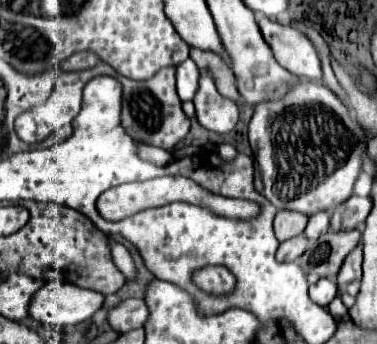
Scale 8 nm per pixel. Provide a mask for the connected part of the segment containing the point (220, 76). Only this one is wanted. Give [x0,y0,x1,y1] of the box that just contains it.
[190,49,240,101]

